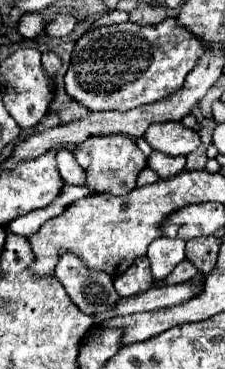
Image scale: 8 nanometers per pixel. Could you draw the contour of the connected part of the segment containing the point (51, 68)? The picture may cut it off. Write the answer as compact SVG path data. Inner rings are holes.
M45 51L43 53L43 67L47 69L49 75L57 75L57 71L61 67L61 59L53 51Z

